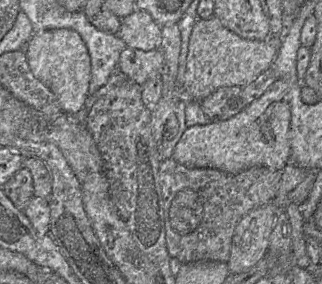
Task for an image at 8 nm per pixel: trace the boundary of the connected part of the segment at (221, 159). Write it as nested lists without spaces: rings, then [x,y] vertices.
[[[277,78],[261,97],[235,116],[187,128],[171,158],[188,168],[215,168],[228,174],[258,166],[283,170],[290,162],[290,124],[290,85]]]

